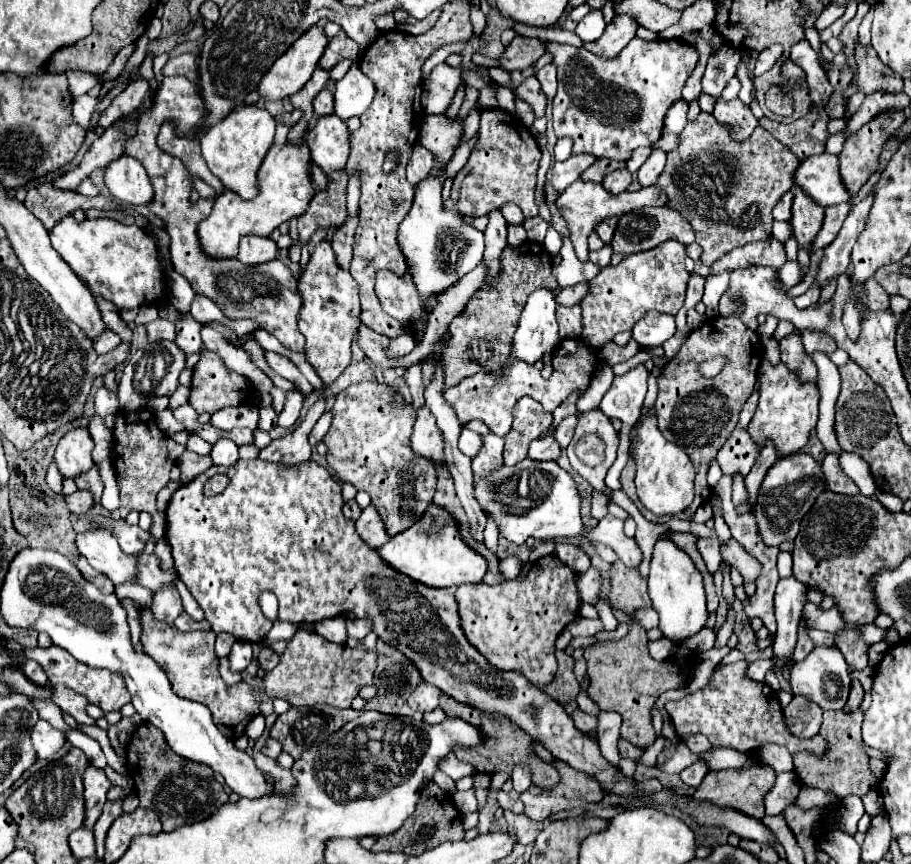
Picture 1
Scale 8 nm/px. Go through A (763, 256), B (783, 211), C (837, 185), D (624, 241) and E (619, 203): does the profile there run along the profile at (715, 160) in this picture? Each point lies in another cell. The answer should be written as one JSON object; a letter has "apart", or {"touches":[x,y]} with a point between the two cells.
{"A":{"touches":[738,247]},"B":{"touches":[777,202]},"C":{"touches":[794,173]},"D":{"touches":[684,218]},"E":{"touches":[663,191]}}

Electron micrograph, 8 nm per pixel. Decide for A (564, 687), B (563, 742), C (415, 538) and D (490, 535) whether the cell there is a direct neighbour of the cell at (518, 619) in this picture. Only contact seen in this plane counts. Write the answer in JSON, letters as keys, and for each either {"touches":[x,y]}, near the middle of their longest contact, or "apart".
{"A":{"touches":[555,670]},"B":{"touches":[479,651]},"C":{"touches":[466,583]},"D":"apart"}

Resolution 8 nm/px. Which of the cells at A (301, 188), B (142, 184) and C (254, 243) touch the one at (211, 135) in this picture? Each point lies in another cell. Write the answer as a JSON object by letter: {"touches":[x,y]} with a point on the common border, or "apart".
{"A":{"touches":[256,181]},"B":"apart","C":"apart"}

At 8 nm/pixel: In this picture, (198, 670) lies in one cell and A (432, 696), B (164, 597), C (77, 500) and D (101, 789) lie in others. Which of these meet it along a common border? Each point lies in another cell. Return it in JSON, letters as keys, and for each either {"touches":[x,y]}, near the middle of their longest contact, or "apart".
{"A":"apart","B":{"touches":[158,619]},"C":"apart","D":"apart"}

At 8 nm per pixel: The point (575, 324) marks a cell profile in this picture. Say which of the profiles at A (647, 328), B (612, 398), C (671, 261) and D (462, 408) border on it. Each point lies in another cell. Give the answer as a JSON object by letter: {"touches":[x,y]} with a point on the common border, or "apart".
{"A":"apart","B":"apart","C":{"touches":[581,320]},"D":{"touches":[570,338]}}

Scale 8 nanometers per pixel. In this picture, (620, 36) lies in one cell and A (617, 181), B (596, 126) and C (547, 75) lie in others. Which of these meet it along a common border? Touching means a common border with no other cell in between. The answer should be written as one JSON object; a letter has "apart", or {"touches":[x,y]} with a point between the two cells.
{"A":"apart","B":{"touches":[608,58]},"C":"apart"}

